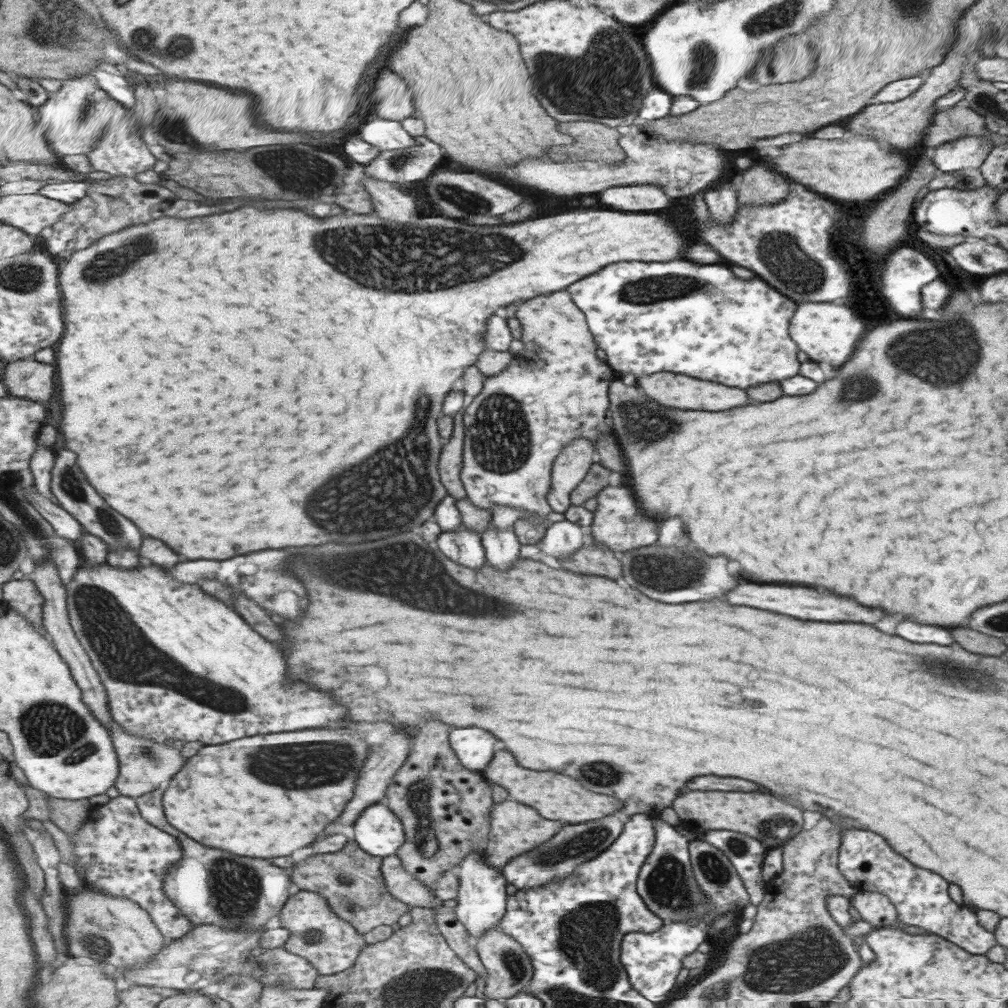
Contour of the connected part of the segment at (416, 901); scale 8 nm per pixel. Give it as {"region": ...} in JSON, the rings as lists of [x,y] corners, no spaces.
{"region":[[[396,855],[385,856],[380,862],[384,885],[387,891],[397,900],[410,907],[433,909],[441,901],[429,893],[428,888],[418,882],[414,876],[401,867],[401,861]]]}

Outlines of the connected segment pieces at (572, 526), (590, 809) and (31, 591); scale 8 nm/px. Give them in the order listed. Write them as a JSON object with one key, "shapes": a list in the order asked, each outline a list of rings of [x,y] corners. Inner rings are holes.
{"shapes":[[[[562,517],[557,522],[550,523],[545,529],[545,535],[540,540],[539,551],[555,560],[563,560],[575,550],[583,546],[581,526]]],[[[505,750],[495,752],[488,766],[482,772],[489,783],[498,785],[507,791],[507,798],[535,808],[539,812],[539,816],[545,820],[565,820],[569,824],[581,824],[587,820],[597,820],[597,818],[609,816],[623,806],[613,796],[603,796],[603,794],[595,794],[595,792],[585,790],[577,780],[573,780],[569,776],[555,774],[555,772],[525,770]]],[[[31,579],[10,580],[3,585],[3,605],[10,610],[21,612],[29,624],[37,624],[41,632],[50,638],[43,624],[45,597]]]]}

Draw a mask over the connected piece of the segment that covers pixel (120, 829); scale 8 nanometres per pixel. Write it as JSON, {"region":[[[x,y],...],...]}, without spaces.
{"region":[[[121,794],[110,799],[105,805],[93,808],[89,818],[85,821],[85,825],[83,825],[83,829],[79,829],[75,834],[67,835],[74,845],[73,856],[77,856],[73,866],[79,868],[79,871],[83,870],[81,874],[85,873],[83,877],[86,885],[91,886],[95,891],[129,898],[129,900],[133,900],[143,908],[148,909],[152,919],[156,921],[156,925],[168,941],[173,939],[178,941],[188,932],[194,930],[195,924],[189,917],[185,916],[185,913],[181,912],[181,909],[173,903],[164,890],[168,869],[183,858],[183,848],[175,836],[167,834],[164,829],[151,824],[141,815],[136,799]]]}

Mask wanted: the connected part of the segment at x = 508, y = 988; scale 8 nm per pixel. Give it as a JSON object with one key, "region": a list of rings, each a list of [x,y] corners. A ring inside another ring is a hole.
{"region":[[[497,926],[488,930],[481,938],[473,942],[474,951],[478,959],[485,967],[485,979],[483,994],[489,999],[508,999],[524,990],[532,978],[532,963],[528,953],[521,948],[521,945],[513,940],[508,933],[502,933]]]}

